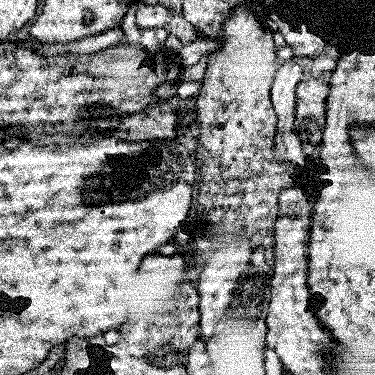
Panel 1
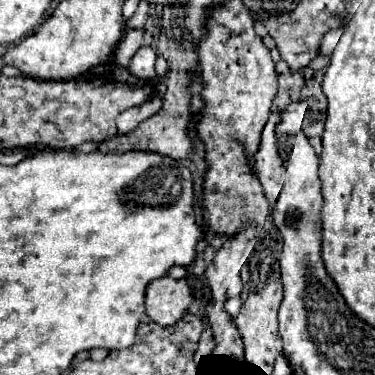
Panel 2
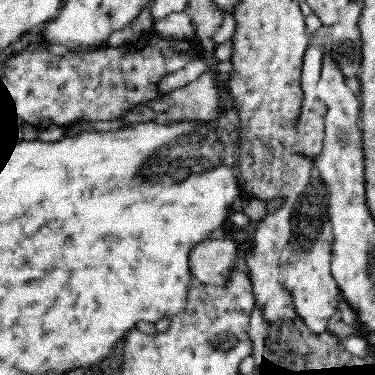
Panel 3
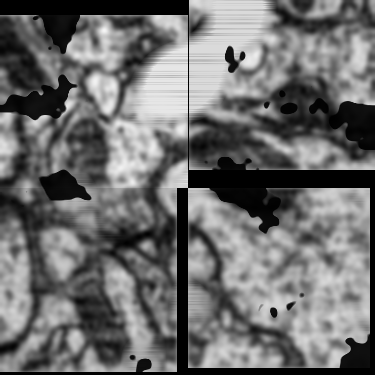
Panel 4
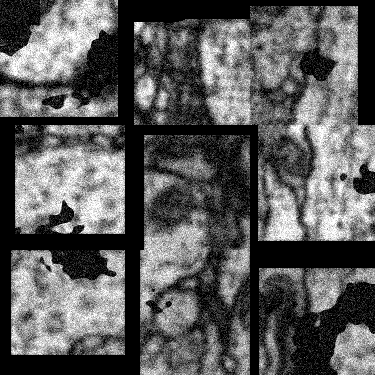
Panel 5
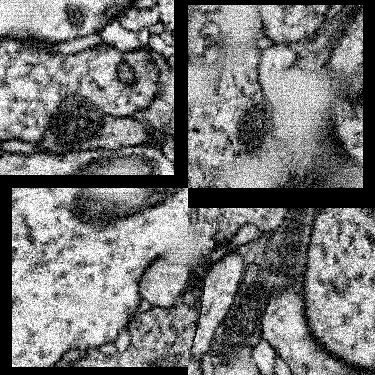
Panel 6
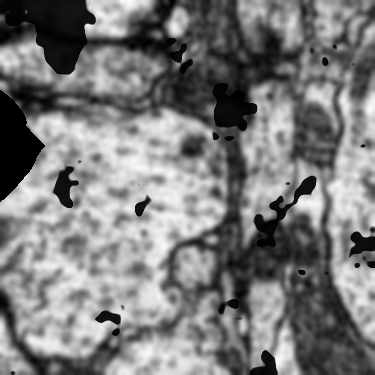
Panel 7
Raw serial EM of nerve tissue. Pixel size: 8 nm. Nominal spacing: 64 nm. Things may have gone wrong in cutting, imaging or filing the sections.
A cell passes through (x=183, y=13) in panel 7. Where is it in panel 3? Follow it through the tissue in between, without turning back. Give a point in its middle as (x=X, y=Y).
(x=177, y=26)

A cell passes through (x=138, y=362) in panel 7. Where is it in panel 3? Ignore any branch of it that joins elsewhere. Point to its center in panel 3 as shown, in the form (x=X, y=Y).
(x=203, y=346)

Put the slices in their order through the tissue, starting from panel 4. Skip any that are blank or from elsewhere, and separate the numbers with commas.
4, 6, 1, 3, 2, 5, 7

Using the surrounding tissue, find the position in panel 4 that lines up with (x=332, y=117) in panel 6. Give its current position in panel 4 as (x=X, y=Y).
(x=7, y=134)

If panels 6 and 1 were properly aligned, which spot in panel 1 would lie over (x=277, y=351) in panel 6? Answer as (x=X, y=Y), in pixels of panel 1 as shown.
(x=277, y=349)

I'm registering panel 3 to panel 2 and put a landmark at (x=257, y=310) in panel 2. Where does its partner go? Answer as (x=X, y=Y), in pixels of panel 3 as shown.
(x=311, y=259)

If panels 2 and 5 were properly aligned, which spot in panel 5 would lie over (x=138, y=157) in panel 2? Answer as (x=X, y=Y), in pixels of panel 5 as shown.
(x=148, y=178)

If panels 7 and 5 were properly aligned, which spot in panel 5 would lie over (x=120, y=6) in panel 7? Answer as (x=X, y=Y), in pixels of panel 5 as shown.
(x=69, y=51)

